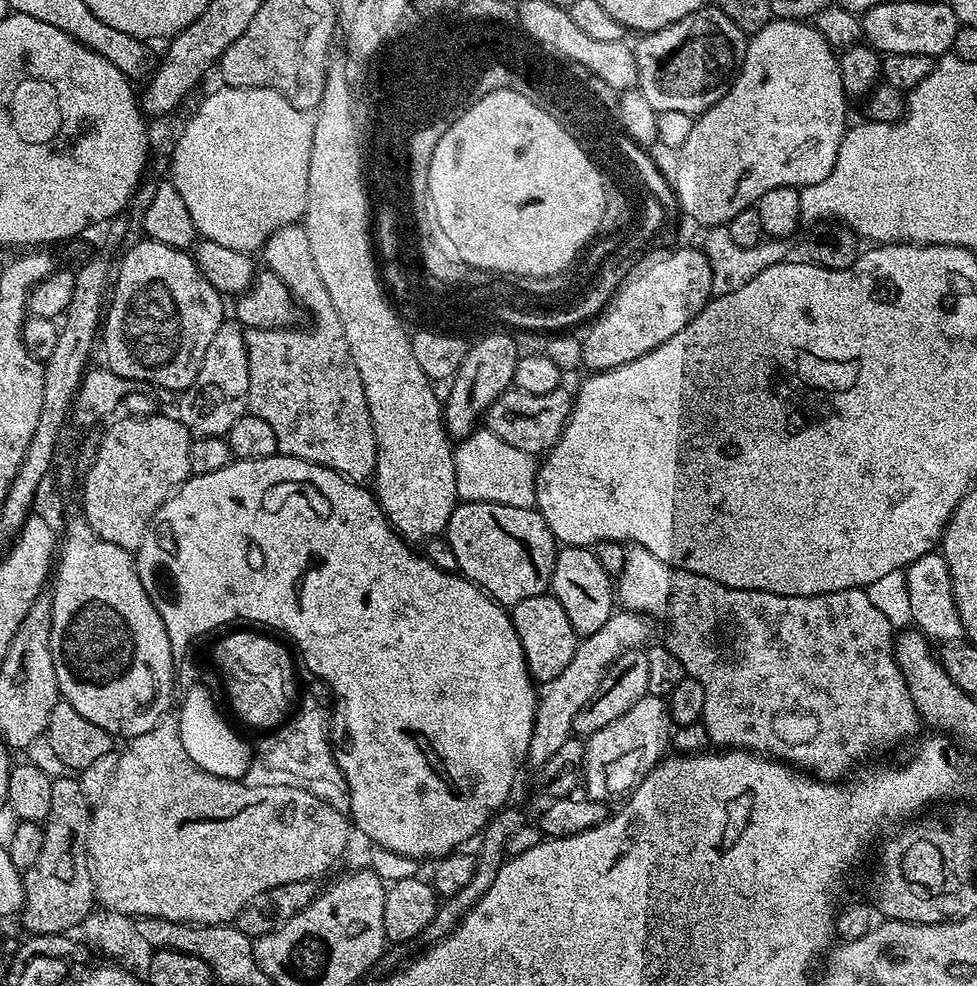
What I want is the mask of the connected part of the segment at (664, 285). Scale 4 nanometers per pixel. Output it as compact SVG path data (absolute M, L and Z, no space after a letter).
M699 247L672 248L669 252L649 251L639 261L640 265L619 282L615 294L598 316L591 321L592 329L582 336L582 364L592 372L608 372L634 358L642 358L650 350L662 346L666 338L674 338L682 326L686 326L713 299L710 262Z

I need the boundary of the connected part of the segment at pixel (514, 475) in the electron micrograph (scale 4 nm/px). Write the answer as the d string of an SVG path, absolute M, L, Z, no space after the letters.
M478 428L457 443L453 456L456 495L461 501L502 502L523 509L535 507L538 460L533 453L504 442L487 428Z

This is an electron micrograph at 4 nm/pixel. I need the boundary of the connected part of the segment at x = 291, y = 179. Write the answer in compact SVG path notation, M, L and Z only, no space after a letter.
M227 86L206 97L198 108L198 112L189 120L180 138L177 137L175 146L170 153L170 182L182 194L186 206L190 210L190 218L194 218L197 233L210 242L218 242L221 246L230 246L230 250L238 250L256 254L264 247L264 243L278 229L288 224L297 223L304 215L304 207L308 201L310 149L313 145L316 116L311 109L300 109L290 105L284 95L269 88L229 88Z

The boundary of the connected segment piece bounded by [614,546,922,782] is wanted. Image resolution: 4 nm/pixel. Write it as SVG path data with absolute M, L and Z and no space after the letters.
M629 547L625 551L626 566L623 576L615 581L614 588L625 609L630 612L641 612L643 616L653 621L661 620L668 627L668 633L662 637L663 643L682 662L685 673L702 682L702 690L706 690L703 724L709 732L713 745L724 750L739 750L754 752L785 764L792 765L797 770L803 770L818 780L839 781L847 777L848 772L859 760L867 758L871 752L879 748L888 748L891 744L900 744L908 740L919 728L922 728L920 715L916 713L914 698L910 698L910 690L906 686L906 678L896 661L896 646L892 623L882 614L882 610L870 602L867 591L863 588L838 590L830 594L817 596L783 596L762 590L738 590L722 586L722 582L714 582L714 578L706 578L702 574L694 574L690 570L682 570L662 562L645 548Z

